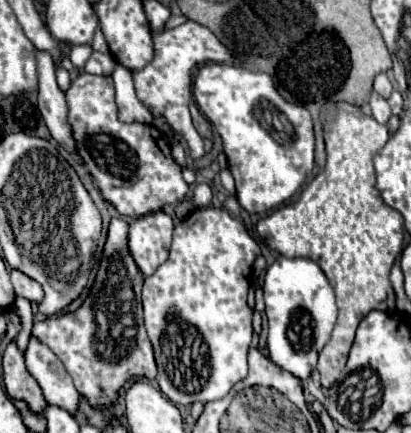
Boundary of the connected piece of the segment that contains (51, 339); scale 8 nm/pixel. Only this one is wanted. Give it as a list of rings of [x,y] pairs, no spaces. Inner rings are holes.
[[[114,217],[110,221],[98,275],[82,307],[60,317],[48,317],[32,327],[32,337],[60,357],[66,371],[72,375],[78,393],[84,395],[94,409],[110,409],[120,387],[130,377],[156,377],[152,345],[142,321],[142,285],[144,275],[138,265],[134,265],[128,249],[128,223]]]

